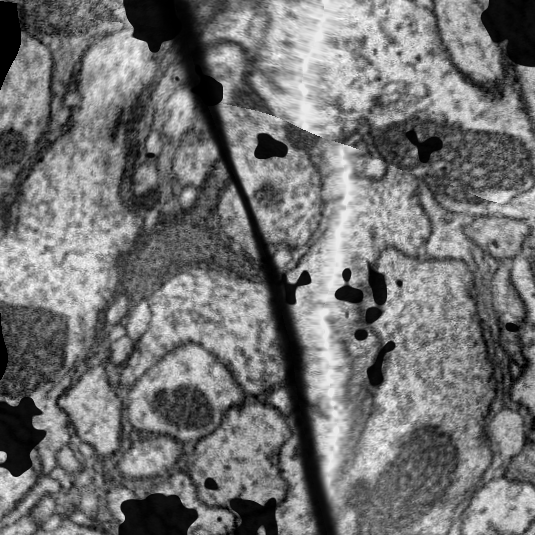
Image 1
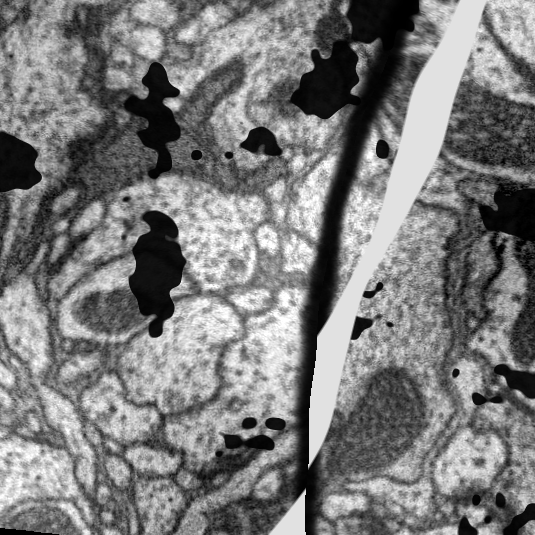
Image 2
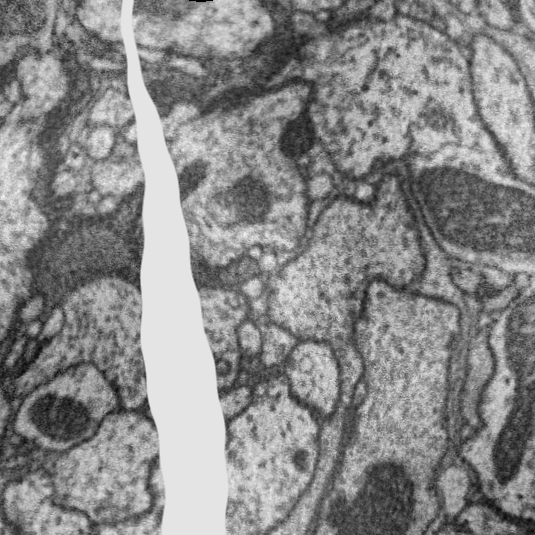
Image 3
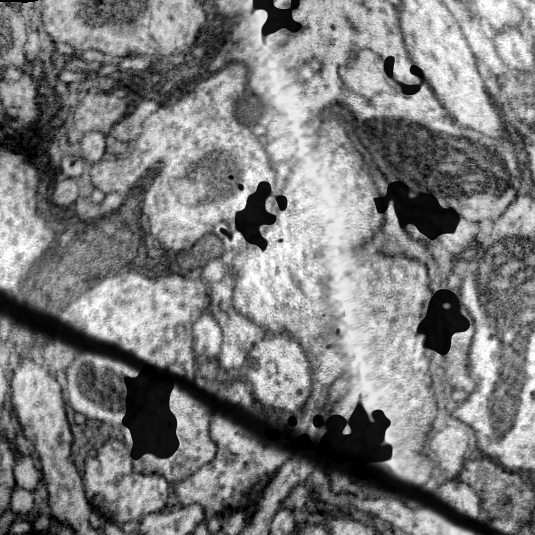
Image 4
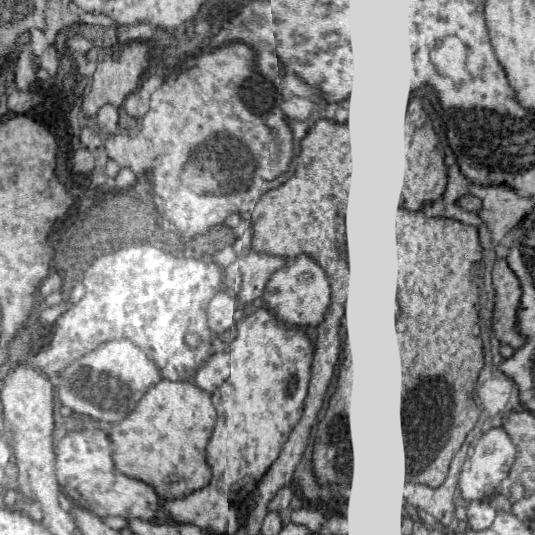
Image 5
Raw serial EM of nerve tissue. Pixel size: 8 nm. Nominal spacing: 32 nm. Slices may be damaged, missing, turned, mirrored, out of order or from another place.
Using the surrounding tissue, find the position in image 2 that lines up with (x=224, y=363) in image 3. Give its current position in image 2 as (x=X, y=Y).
(x=240, y=260)

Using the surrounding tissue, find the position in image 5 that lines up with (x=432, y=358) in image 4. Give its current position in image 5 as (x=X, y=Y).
(x=480, y=312)

